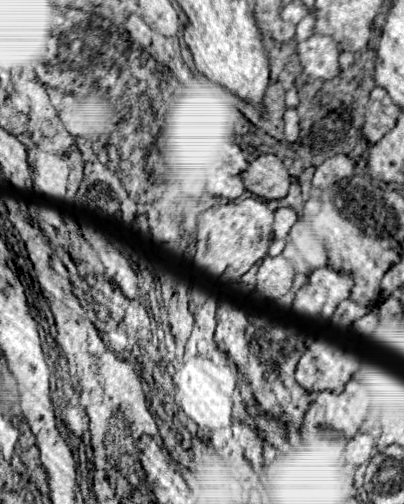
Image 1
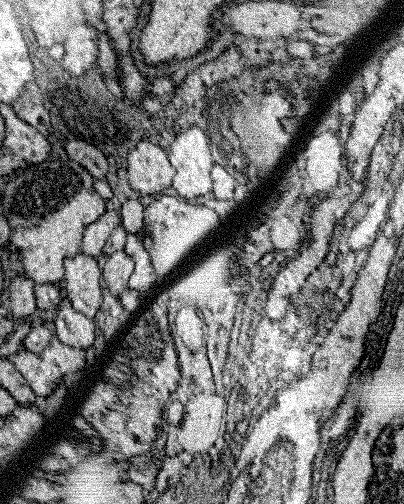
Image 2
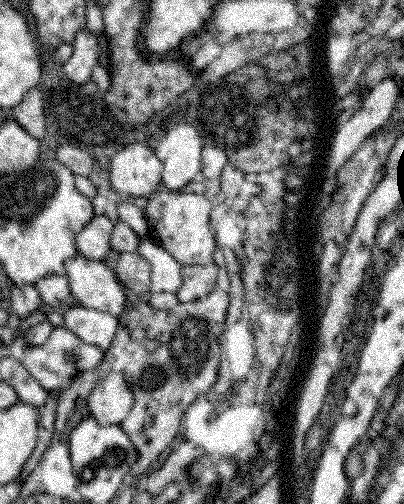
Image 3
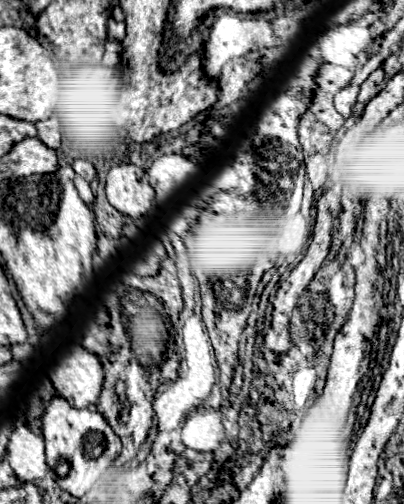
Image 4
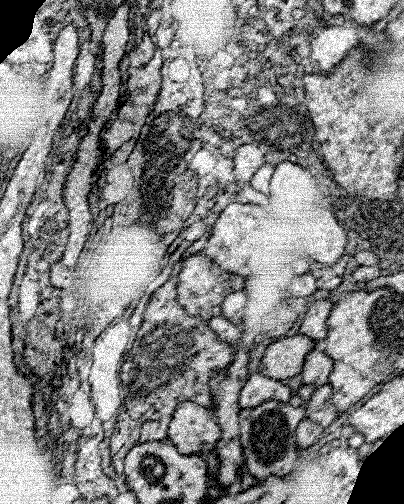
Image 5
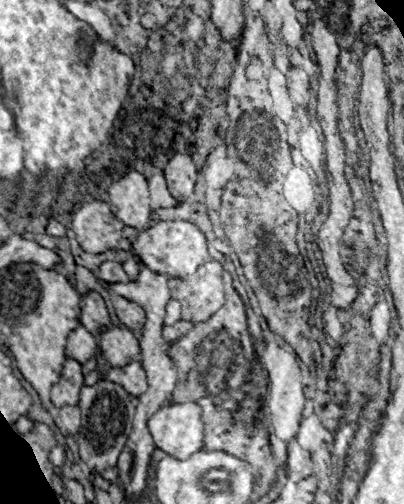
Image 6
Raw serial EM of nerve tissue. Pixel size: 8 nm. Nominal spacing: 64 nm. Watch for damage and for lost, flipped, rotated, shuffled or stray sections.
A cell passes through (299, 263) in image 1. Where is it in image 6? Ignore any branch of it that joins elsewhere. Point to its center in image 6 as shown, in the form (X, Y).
(113, 272)

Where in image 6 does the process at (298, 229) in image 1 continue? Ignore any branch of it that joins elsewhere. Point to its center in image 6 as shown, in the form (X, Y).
(95, 316)

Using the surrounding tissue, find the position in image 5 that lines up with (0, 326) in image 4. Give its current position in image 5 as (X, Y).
(372, 419)

